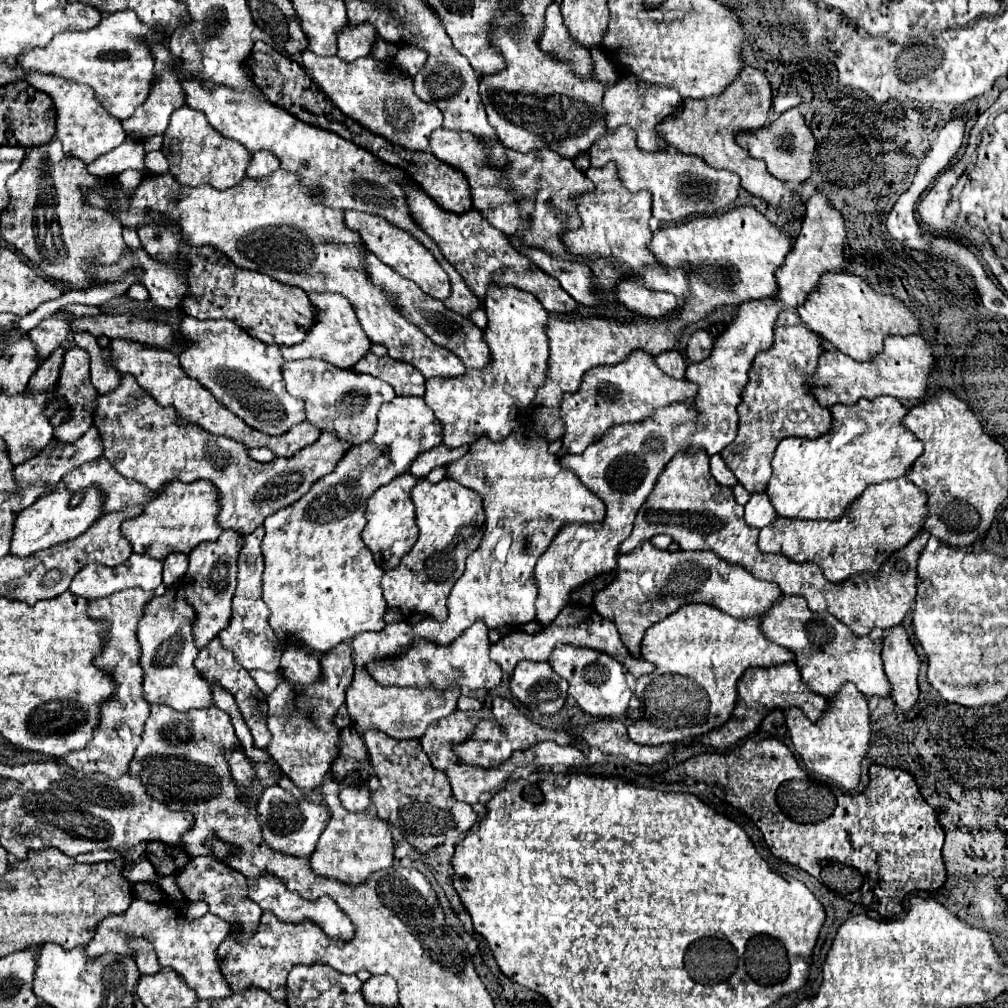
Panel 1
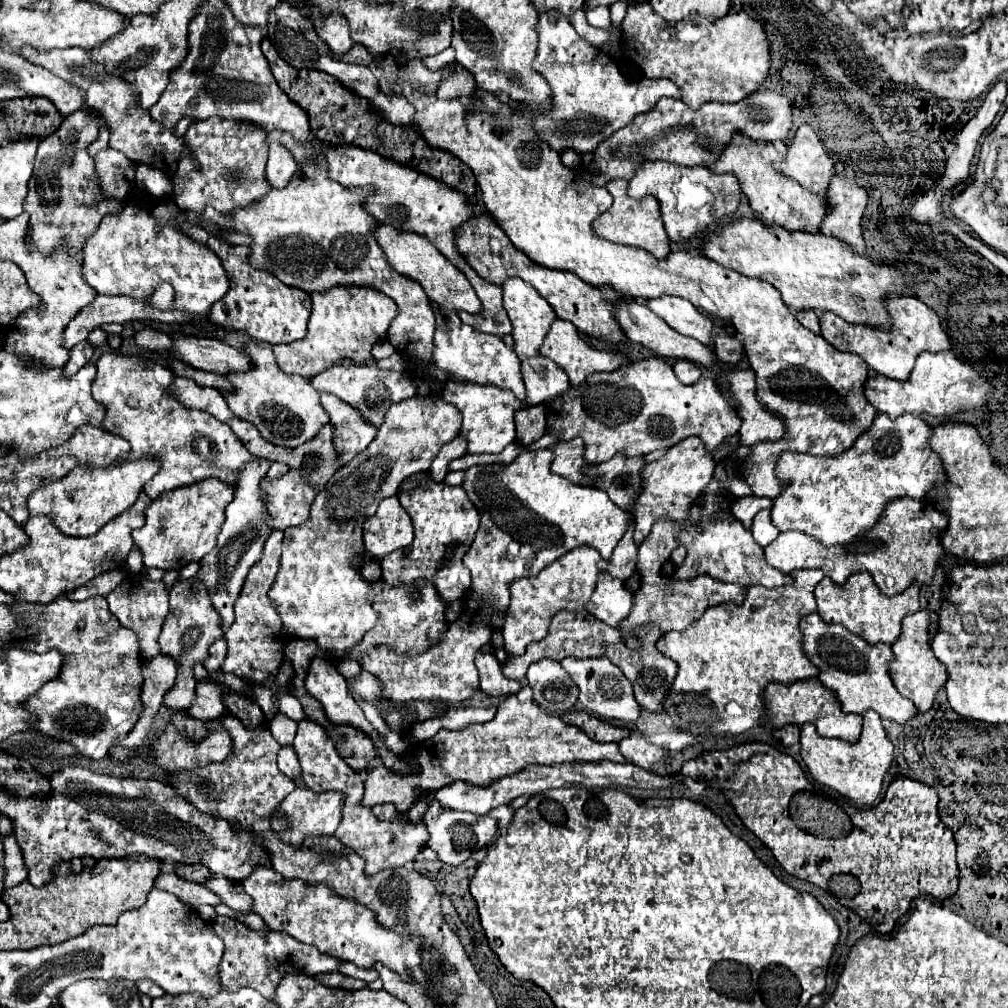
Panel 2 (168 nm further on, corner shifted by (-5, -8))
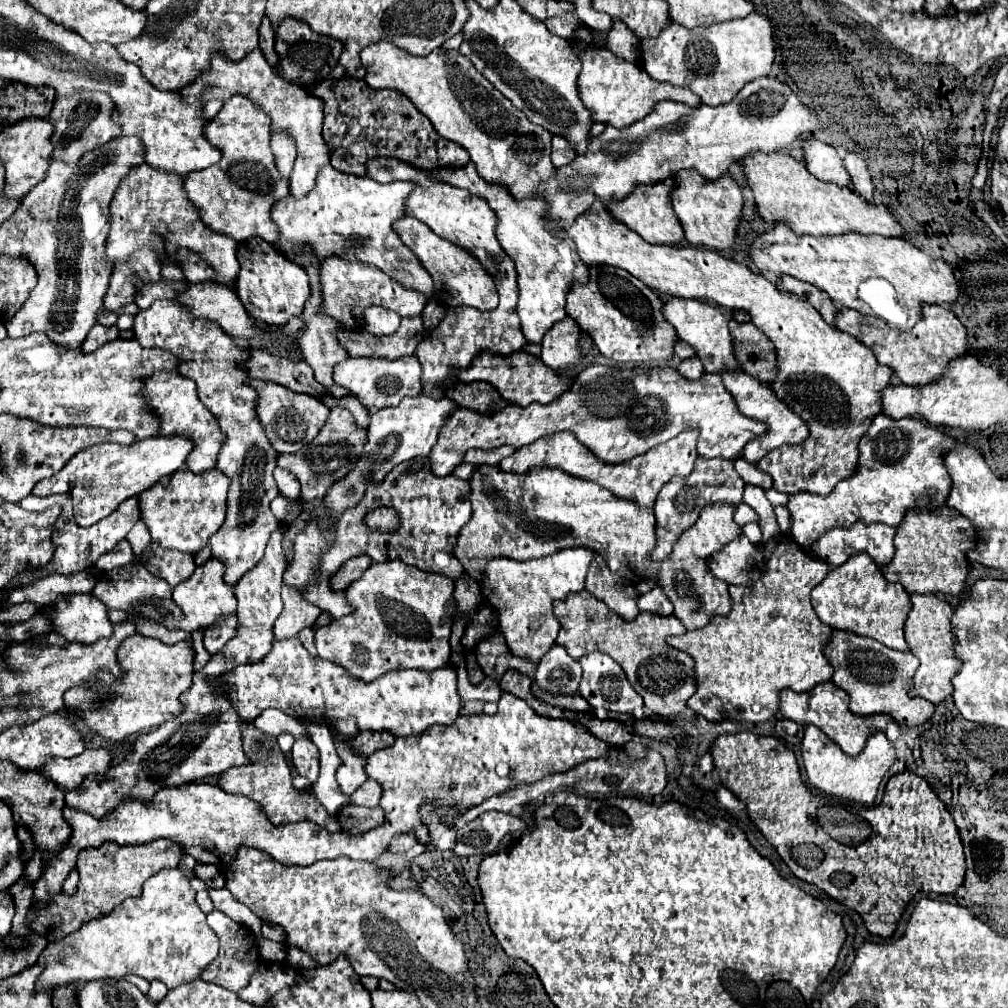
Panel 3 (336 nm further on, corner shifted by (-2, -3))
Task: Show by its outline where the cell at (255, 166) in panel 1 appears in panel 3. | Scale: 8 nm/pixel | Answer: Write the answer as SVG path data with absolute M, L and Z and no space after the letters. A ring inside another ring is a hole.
M274 133L272 139L270 139L270 147L272 147L272 153L274 153L276 167L278 167L280 175L282 175L284 179L290 179L290 175L292 175L292 165L294 165L294 159L296 159L294 141L292 141L288 135Z

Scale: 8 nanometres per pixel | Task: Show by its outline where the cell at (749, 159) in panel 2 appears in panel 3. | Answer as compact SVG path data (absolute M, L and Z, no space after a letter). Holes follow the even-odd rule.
M758 151L758 155L750 155L750 159L742 159L738 165L754 191L760 217L772 225L786 223L796 235L840 235L854 231L896 237L902 231L888 207L870 205L848 187L818 181L806 171L804 163L792 159L788 153L772 151L770 155L762 155L762 151Z

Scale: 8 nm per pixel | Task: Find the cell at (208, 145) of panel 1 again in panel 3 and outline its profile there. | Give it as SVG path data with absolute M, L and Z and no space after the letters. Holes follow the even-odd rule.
M234 95L204 127L206 139L222 151L216 169L192 171L184 177L186 197L194 203L202 223L212 231L230 235L234 241L260 237L268 243L278 239L278 227L270 219L270 207L290 193L288 181L280 177L270 151L270 117L246 97Z

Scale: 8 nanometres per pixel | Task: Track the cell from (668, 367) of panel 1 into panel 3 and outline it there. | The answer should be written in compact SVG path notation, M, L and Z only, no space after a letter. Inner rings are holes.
M692 357L692 359L684 359L680 365L678 365L678 371L680 375L684 375L686 379L700 379L700 375L704 373L704 367L702 367L702 361L698 357Z

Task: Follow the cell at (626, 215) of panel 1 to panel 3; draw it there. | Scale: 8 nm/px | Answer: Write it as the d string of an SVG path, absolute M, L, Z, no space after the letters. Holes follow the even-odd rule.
M670 181L652 183L650 187L634 187L634 191L626 199L618 199L618 203L610 203L612 219L624 223L628 229L638 233L648 243L678 245L684 239L684 233L670 207L670 187L672 187Z

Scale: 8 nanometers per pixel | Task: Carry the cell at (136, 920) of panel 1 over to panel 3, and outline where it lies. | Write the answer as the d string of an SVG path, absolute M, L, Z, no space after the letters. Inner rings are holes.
M162 869L146 879L140 897L126 899L110 915L88 921L62 941L48 943L36 961L44 967L36 985L84 985L104 977L124 979L130 973L146 981L158 979L168 989L192 983L218 957L218 937L208 927L194 897L196 891L180 869Z

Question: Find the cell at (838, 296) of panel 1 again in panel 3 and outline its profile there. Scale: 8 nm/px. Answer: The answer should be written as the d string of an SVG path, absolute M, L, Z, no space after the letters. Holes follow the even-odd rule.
M940 305L922 307L922 319L918 319L914 331L890 329L882 319L866 317L846 307L836 313L834 327L856 337L862 345L870 347L878 363L888 365L904 385L926 385L930 383L930 379L934 381L938 375L942 375L950 359L962 355L968 349L964 325L946 307Z

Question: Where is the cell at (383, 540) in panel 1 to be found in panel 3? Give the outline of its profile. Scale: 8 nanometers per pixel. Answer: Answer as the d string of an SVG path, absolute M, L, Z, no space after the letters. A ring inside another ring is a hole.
M376 507L374 511L368 511L364 517L364 523L370 531L376 533L394 533L400 527L400 515L392 507Z

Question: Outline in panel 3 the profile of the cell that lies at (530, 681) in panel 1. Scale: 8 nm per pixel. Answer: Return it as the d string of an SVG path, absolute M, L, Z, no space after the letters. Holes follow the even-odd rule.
M554 645L538 663L534 681L536 685L552 695L570 695L578 691L582 669L564 647Z

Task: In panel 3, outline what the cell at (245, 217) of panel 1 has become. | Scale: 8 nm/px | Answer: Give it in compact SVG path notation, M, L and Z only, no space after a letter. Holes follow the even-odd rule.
M326 165L318 171L316 187L308 195L302 199L288 195L274 203L272 219L280 231L274 249L300 267L306 267L302 259L314 259L314 255L318 261L324 261L330 255L342 255L342 259L348 259L350 263L374 265L382 273L390 275L390 279L394 277L402 283L402 287L432 297L430 275L392 231L392 223L404 217L404 201L412 187L414 185L408 181L382 185L370 177L334 171L332 165Z

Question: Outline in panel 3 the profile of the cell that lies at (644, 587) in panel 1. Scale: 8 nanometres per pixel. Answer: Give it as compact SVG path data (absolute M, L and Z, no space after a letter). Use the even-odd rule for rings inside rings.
M696 459L694 471L688 477L674 477L670 479L670 483L666 483L662 487L662 491L658 493L656 505L654 505L654 515L656 515L656 547L654 551L648 555L650 561L664 561L676 539L682 535L682 531L686 531L690 525L696 523L700 511L706 505L718 503L718 501L726 501L726 503L742 503L742 491L744 491L744 481L742 477L734 471L732 461L728 459Z

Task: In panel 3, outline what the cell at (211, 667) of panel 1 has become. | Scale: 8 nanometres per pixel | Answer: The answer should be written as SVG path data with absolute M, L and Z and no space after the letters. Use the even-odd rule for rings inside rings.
M230 615L230 617L226 617L220 625L208 629L208 631L204 633L204 647L206 647L206 651L208 651L210 655L214 655L216 651L222 651L222 647L234 637L236 625L238 625L236 615Z

